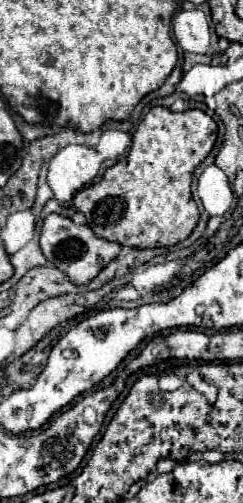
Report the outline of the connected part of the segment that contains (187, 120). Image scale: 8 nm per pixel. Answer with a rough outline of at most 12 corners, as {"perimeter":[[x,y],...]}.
{"perimeter":[[153,106],[73,206],[101,238],[159,248],[199,222],[203,110]]}

